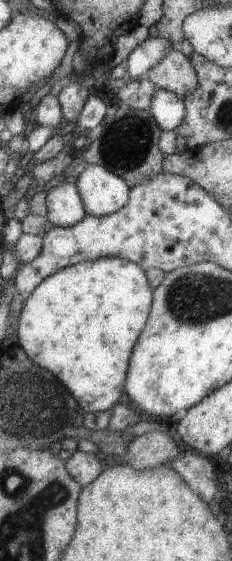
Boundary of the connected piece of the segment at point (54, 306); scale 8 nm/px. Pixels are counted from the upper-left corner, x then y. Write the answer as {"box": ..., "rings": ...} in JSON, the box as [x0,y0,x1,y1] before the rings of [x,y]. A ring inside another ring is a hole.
{"box":[18,257,154,412],"rings":[[[103,257],[95,260],[86,260],[73,266],[66,266],[63,270],[57,271],[40,283],[38,287],[25,299],[21,315],[18,320],[18,345],[24,348],[24,351],[30,358],[40,367],[51,371],[78,400],[85,412],[103,412],[112,410],[121,400],[125,400],[125,381],[127,371],[129,370],[130,358],[133,355],[134,347],[136,347],[142,331],[145,329],[149,321],[149,315],[152,311],[154,303],[154,289],[152,283],[147,278],[147,272],[140,264],[134,263],[132,260]]]}

